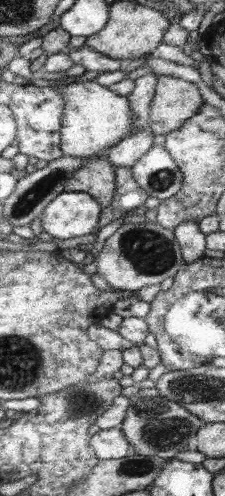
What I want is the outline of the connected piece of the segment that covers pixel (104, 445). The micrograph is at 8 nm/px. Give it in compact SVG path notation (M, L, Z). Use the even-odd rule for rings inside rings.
M121 428L99 430L91 437L91 446L101 460L122 459L134 452Z

